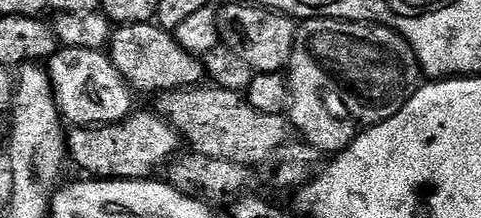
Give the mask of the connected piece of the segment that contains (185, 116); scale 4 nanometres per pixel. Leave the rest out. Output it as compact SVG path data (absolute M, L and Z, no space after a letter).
M210 84L193 85L190 89L170 89L168 93L160 93L154 98L154 112L165 118L175 132L184 142L191 144L194 152L212 157L213 159L225 159L229 163L241 163L248 167L256 167L262 161L267 161L287 141L287 129L289 133L289 121L286 116L277 113L257 111L240 94L212 87Z

